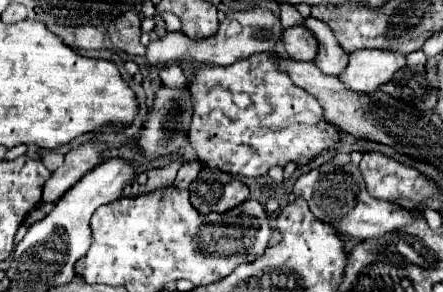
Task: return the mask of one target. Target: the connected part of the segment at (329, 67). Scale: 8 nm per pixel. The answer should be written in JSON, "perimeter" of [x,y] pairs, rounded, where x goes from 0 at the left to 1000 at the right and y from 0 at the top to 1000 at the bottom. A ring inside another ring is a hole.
{"perimeter":[[[693,62],[688,89],[720,137],[720,178],[716,178],[716,192],[707,205],[711,226],[729,253],[765,260],[765,247],[774,247],[774,226],[783,226],[783,178],[774,178],[774,164],[761,151],[747,96],[738,82],[729,82],[725,68],[711,68],[711,62]]]}

